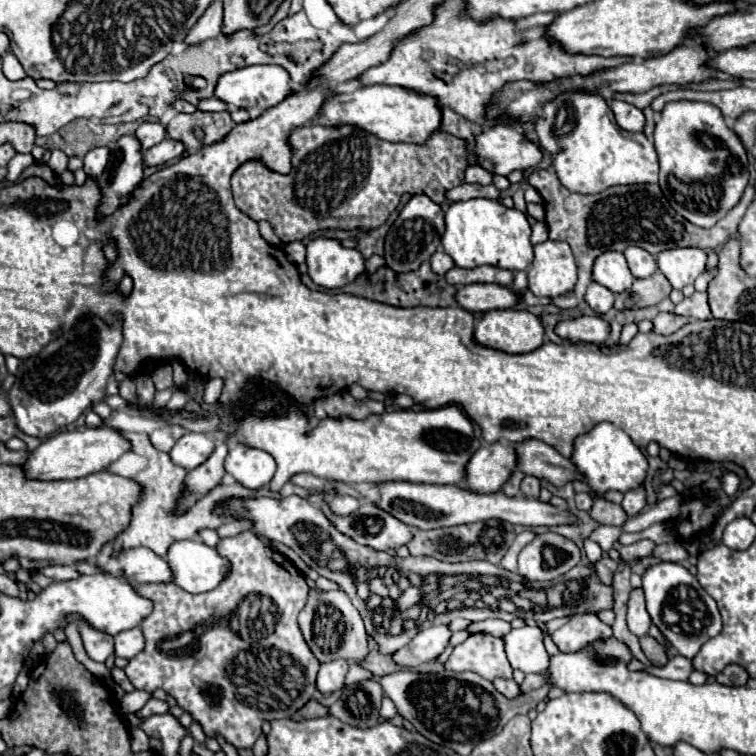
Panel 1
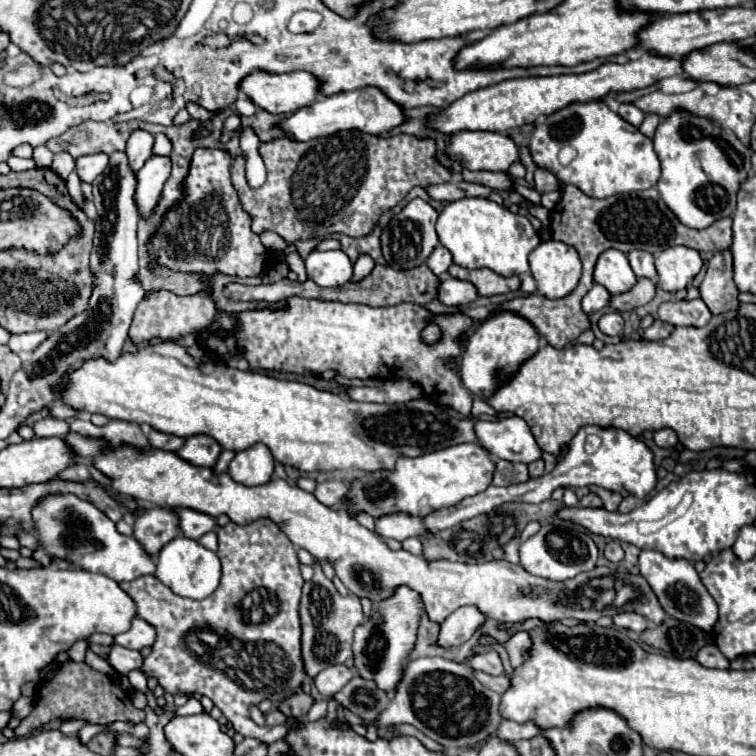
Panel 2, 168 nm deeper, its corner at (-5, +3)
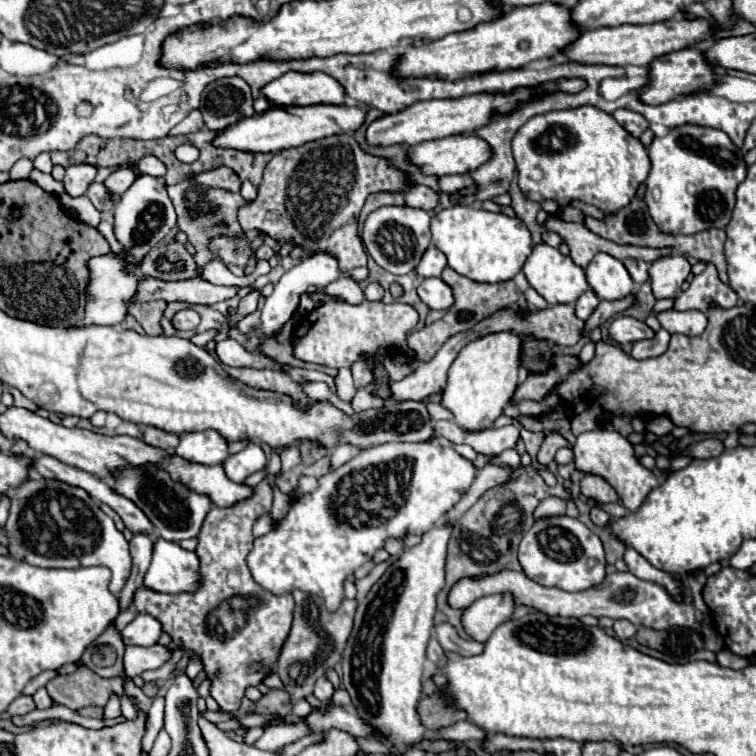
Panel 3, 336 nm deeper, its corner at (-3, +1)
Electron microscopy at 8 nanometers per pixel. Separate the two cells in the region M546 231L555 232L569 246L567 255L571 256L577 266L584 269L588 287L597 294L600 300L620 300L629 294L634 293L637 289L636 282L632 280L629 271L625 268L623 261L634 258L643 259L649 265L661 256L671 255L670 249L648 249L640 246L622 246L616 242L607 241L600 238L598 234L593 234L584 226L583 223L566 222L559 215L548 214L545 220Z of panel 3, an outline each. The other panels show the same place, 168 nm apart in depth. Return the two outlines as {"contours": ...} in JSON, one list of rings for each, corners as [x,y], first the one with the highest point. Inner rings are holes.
{"contours":[[[[548,214],[545,220],[546,231],[555,232],[569,246],[567,255],[571,256],[577,266],[586,269],[589,262],[600,253],[610,254],[617,260],[629,258],[643,259],[649,265],[661,256],[671,255],[670,249],[648,249],[640,246],[622,246],[616,242],[600,238],[593,234],[583,223],[566,222],[559,215]]],[[[597,254],[584,272],[588,287],[600,300],[620,300],[637,289],[636,282],[632,280],[623,261],[610,254]]]]}

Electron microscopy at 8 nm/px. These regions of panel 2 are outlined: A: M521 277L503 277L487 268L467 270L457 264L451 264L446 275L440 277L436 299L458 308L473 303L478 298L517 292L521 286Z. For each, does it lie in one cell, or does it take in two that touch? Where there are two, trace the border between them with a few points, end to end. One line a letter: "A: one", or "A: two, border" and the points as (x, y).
A: two, border (446, 275), (465, 279), (474, 287), (479, 297)

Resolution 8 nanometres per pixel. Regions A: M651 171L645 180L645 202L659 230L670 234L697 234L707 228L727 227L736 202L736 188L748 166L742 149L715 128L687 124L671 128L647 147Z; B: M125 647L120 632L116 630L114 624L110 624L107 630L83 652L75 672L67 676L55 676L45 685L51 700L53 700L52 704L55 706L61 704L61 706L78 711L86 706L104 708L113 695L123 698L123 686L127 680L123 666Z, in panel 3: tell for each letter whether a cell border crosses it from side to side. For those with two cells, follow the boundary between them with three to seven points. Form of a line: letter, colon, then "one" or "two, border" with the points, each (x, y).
A: one
B: two, border (79, 664), (86, 665), (98, 675), (103, 677), (117, 676), (124, 682)

